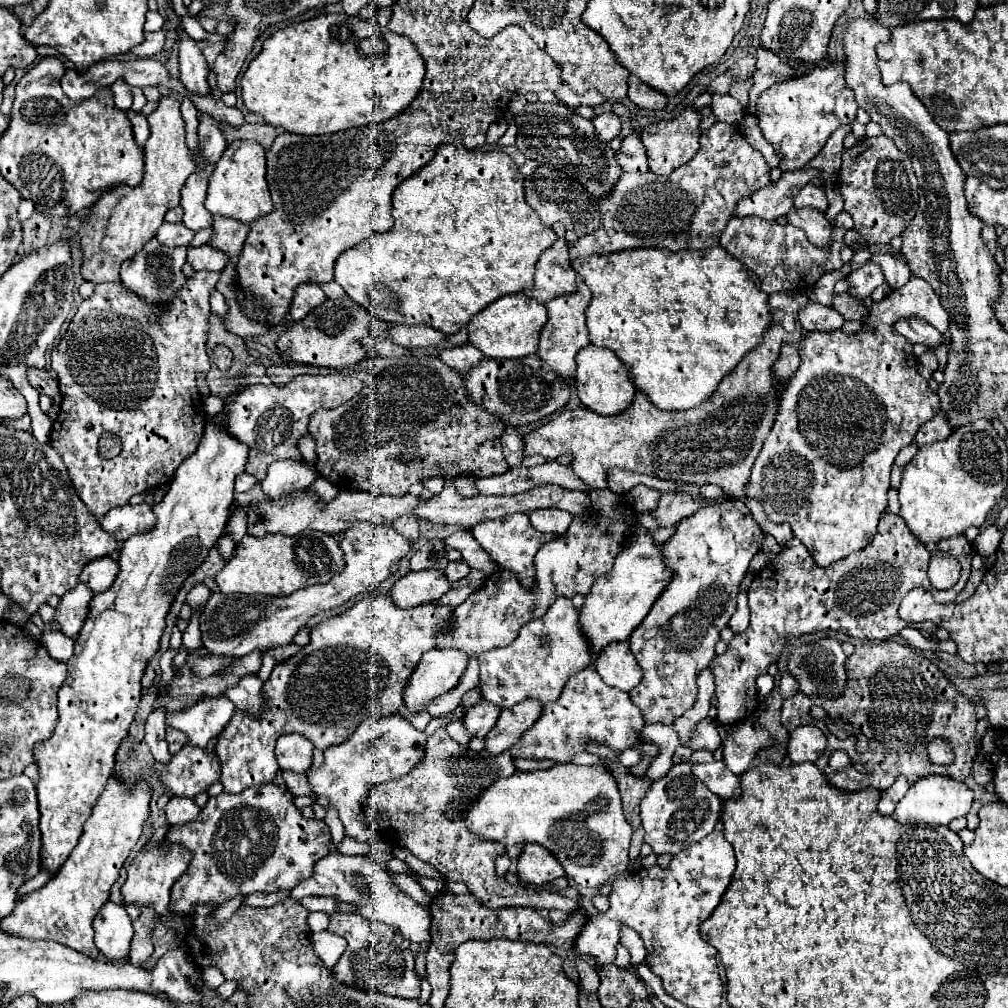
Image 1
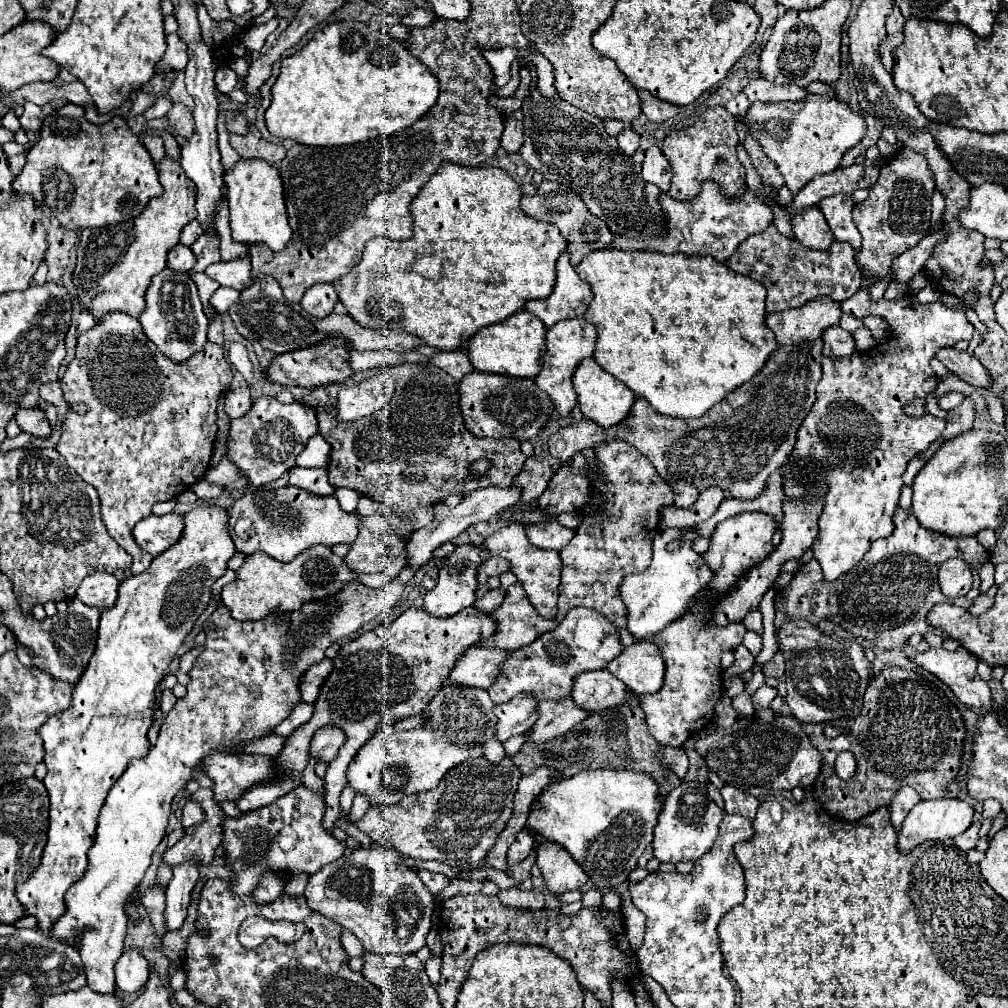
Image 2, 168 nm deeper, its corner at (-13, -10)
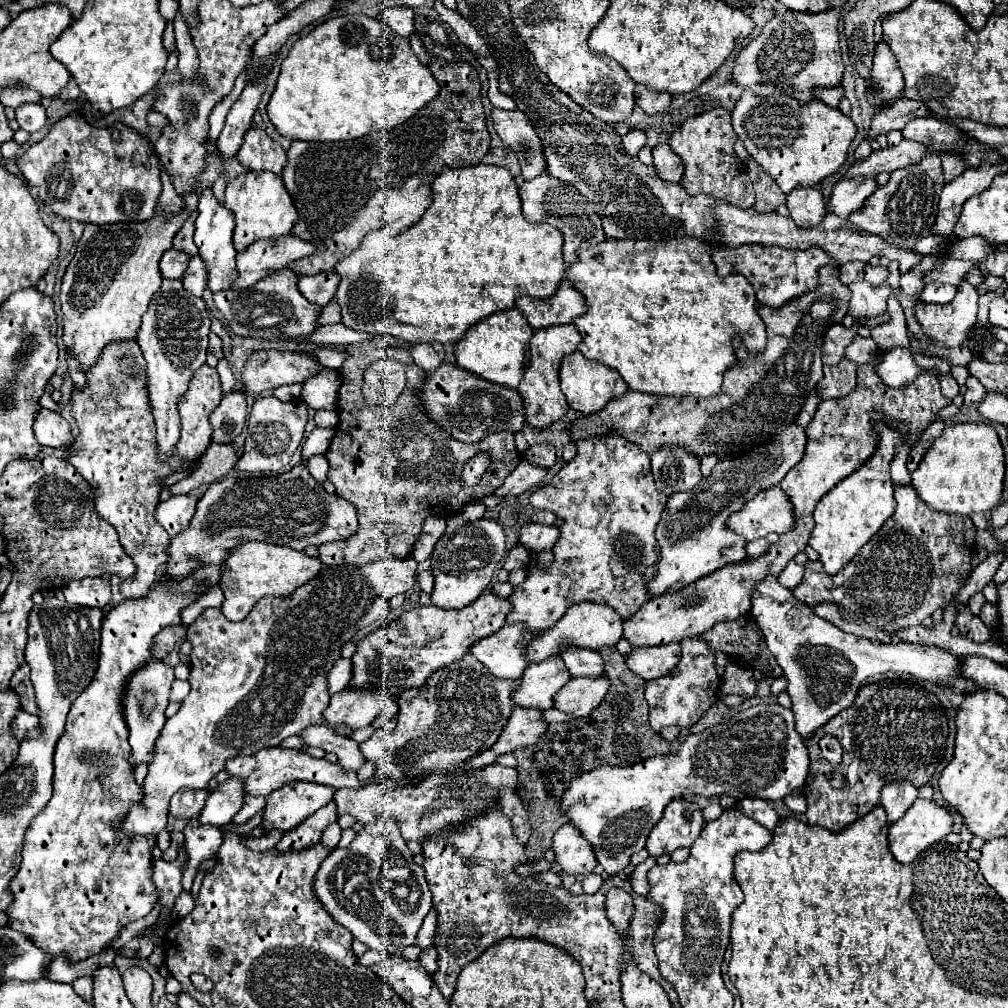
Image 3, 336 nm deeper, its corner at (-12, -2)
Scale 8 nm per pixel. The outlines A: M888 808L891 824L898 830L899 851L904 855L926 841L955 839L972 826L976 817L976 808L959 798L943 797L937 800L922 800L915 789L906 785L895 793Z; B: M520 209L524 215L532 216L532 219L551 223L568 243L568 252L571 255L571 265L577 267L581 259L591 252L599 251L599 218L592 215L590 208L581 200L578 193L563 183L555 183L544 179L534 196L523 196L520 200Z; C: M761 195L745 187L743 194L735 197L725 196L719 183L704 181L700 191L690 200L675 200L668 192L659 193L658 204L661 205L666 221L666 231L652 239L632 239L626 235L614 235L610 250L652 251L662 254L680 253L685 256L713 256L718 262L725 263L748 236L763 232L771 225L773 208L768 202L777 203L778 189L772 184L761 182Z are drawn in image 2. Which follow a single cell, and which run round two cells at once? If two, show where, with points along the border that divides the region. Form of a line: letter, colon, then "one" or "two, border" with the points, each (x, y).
A: two, border (922, 800), (908, 812), (899, 831)
B: one
C: one

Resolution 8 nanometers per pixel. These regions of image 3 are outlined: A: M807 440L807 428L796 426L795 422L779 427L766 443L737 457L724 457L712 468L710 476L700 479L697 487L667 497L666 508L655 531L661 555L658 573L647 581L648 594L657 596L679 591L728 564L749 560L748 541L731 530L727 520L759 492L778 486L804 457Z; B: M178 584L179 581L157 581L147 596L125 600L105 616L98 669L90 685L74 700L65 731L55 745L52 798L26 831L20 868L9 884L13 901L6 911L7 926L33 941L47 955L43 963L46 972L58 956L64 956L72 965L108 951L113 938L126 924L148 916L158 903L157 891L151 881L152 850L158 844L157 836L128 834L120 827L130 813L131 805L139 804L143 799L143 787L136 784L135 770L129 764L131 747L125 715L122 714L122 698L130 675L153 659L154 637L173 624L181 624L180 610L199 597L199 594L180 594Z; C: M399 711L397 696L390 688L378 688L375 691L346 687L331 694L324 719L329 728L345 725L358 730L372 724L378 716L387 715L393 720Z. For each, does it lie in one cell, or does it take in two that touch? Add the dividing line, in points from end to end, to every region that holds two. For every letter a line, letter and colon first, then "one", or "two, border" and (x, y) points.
A: one
B: one
C: one

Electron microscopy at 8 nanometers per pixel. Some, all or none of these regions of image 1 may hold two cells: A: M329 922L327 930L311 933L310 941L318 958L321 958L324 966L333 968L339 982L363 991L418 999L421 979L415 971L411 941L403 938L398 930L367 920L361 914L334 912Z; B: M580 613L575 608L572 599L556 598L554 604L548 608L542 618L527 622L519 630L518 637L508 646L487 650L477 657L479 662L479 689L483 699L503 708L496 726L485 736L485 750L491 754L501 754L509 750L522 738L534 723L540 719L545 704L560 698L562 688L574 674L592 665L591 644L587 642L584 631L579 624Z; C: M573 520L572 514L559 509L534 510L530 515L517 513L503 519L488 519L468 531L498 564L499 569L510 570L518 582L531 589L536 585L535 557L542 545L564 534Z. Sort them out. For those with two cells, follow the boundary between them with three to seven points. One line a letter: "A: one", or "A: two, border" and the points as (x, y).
A: two, border (327, 929), (339, 935), (346, 942), (333, 967)
B: two, border (543, 705), (533, 697), (526, 697), (503, 709)
C: two, border (529, 515), (528, 521), (535, 529), (556, 535)

